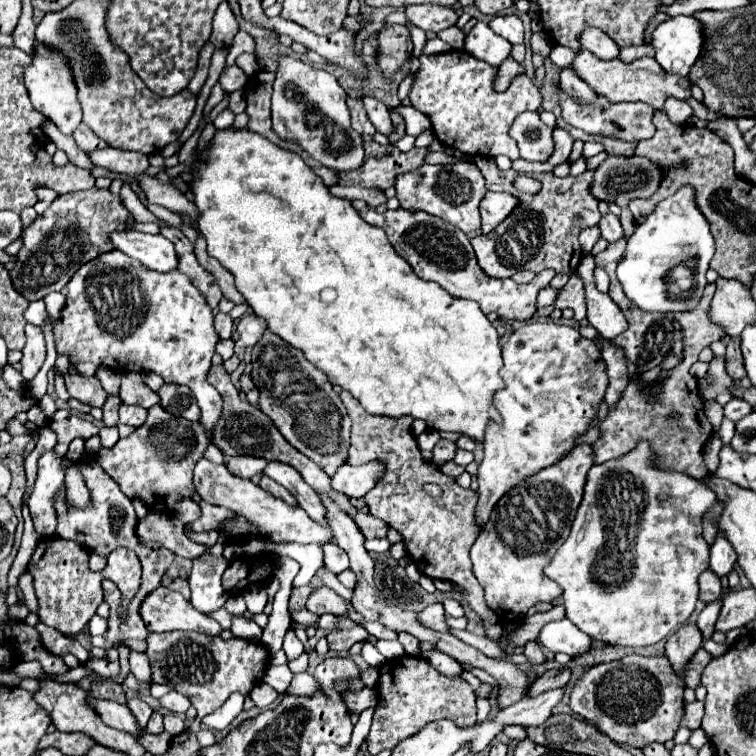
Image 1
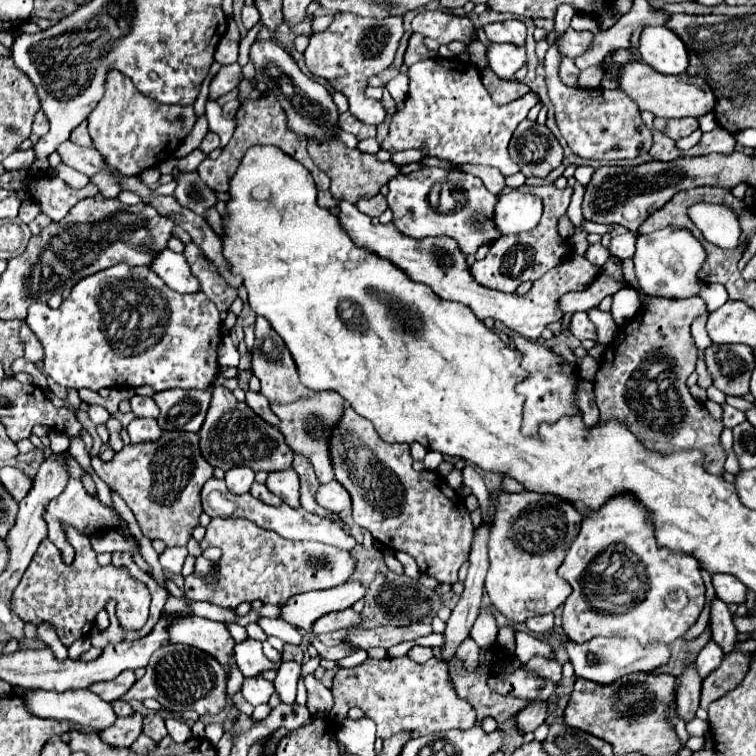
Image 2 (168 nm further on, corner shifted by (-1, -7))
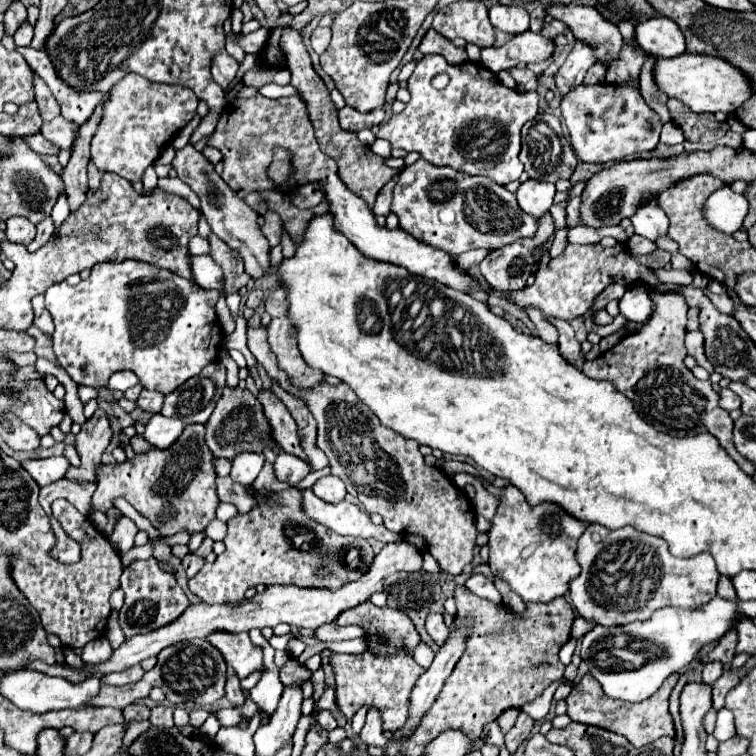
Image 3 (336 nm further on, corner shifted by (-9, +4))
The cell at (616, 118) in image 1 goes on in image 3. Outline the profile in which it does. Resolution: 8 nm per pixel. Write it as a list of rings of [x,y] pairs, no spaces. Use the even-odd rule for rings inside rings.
[[[606,82],[594,86],[578,86],[562,98],[560,106],[574,152],[586,164],[624,160],[626,156],[654,150],[658,144],[662,122],[636,88],[614,86]]]

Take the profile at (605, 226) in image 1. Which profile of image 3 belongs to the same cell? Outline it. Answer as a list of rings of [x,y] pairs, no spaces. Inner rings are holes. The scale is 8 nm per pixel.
[[[632,236],[628,240],[628,250],[634,254],[634,256],[646,256],[650,252],[656,250],[656,244],[650,242],[648,238],[640,238],[640,236]]]

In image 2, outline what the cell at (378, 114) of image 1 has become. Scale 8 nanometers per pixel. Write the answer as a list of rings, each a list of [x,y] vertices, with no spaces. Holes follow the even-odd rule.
[[[338,13],[334,23],[326,31],[310,37],[310,45],[304,51],[306,67],[314,75],[328,79],[336,91],[342,91],[348,97],[352,115],[356,115],[366,125],[378,127],[386,117],[386,109],[380,101],[364,97],[366,77],[384,71],[392,63],[402,33],[402,17],[374,19],[352,13]]]

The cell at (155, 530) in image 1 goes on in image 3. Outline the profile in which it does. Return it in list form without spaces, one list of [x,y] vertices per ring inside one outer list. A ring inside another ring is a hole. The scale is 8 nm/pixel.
[[[188,554],[184,560],[182,560],[182,566],[188,574],[188,578],[194,578],[198,574],[198,570],[204,566],[204,558],[196,556],[196,554]]]

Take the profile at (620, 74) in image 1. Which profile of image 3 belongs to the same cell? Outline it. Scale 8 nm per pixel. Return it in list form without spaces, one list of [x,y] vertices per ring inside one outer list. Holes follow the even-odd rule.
[[[684,52],[682,56],[674,56],[674,58],[658,58],[654,68],[654,78],[660,90],[664,90],[670,98],[688,104],[692,112],[732,114],[734,110],[740,108],[740,104],[744,104],[744,100],[752,96],[752,84],[740,68],[732,66],[722,58],[706,56],[706,54]]]

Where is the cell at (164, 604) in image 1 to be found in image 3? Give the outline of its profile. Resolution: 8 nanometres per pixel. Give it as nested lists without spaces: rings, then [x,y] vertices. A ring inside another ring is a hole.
[[[216,632],[216,636],[210,636],[208,642],[222,652],[226,664],[230,664],[240,678],[246,678],[252,672],[264,672],[262,650],[250,642],[248,632],[240,632],[236,636]]]

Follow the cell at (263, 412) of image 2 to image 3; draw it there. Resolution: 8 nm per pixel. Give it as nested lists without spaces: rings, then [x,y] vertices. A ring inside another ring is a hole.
[[[262,390],[258,394],[258,400],[264,408],[264,416],[266,416],[270,428],[272,428],[272,440],[278,444],[278,448],[282,448],[284,452],[294,454],[294,456],[308,462],[308,456],[300,448],[296,422],[290,416],[288,408],[282,404],[282,400],[278,400],[270,390]]]

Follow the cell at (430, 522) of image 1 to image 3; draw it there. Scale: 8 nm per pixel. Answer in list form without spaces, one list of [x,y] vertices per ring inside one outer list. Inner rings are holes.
[[[248,324],[246,336],[250,352],[258,364],[264,366],[268,376],[278,382],[282,390],[304,400],[314,414],[318,422],[318,446],[326,452],[332,474],[346,484],[348,494],[358,498],[368,514],[380,514],[388,530],[420,534],[442,572],[458,576],[462,568],[472,562],[478,536],[474,526],[476,514],[464,492],[458,490],[440,468],[424,464],[416,440],[408,440],[384,428],[374,412],[356,398],[348,384],[332,386],[320,382],[312,388],[296,388],[288,374],[278,366],[276,354],[268,346],[266,326],[254,328]]]

